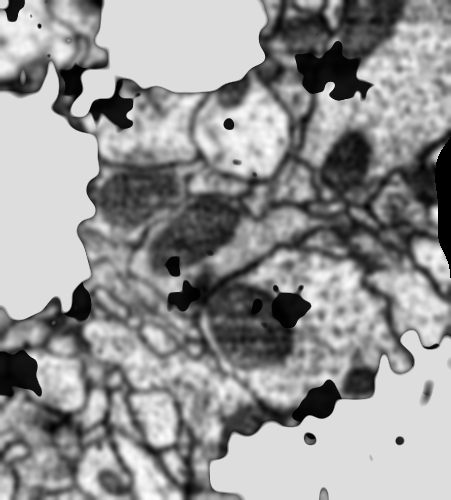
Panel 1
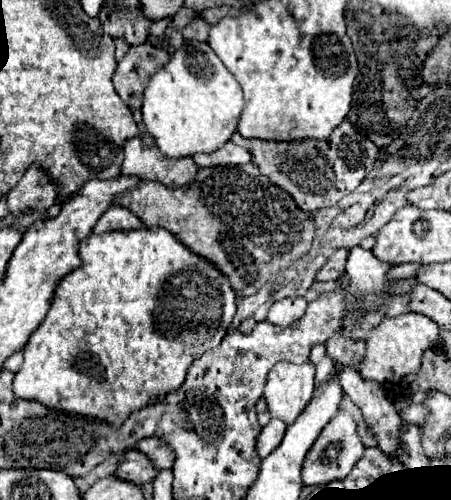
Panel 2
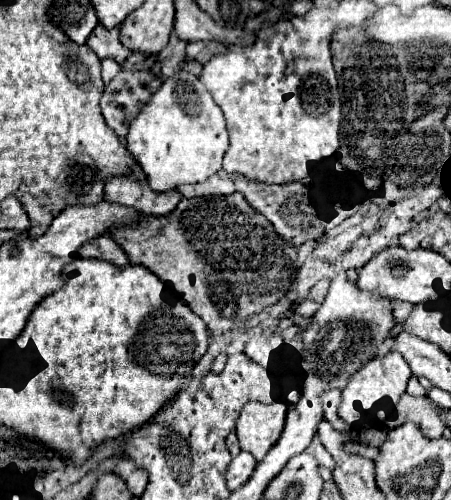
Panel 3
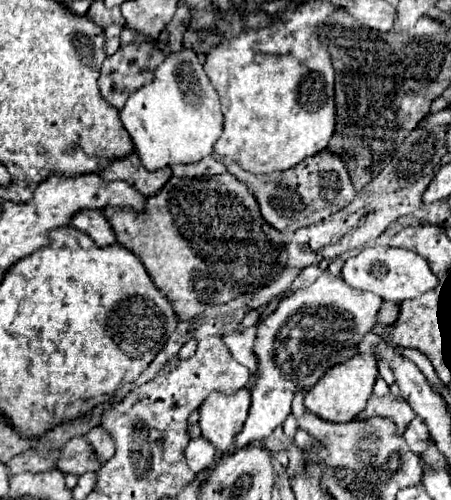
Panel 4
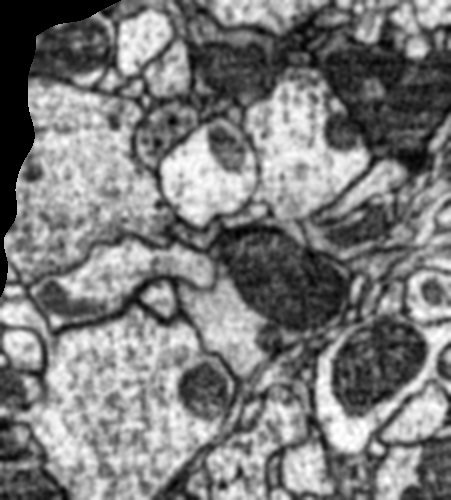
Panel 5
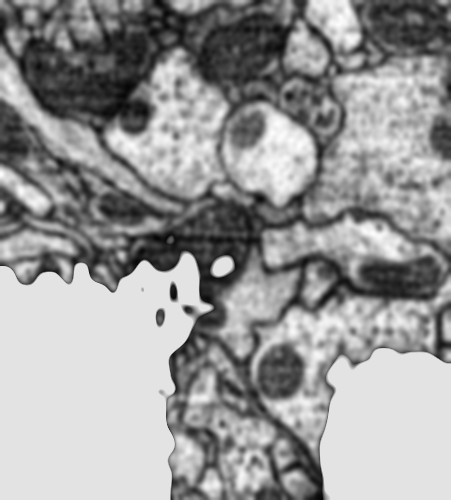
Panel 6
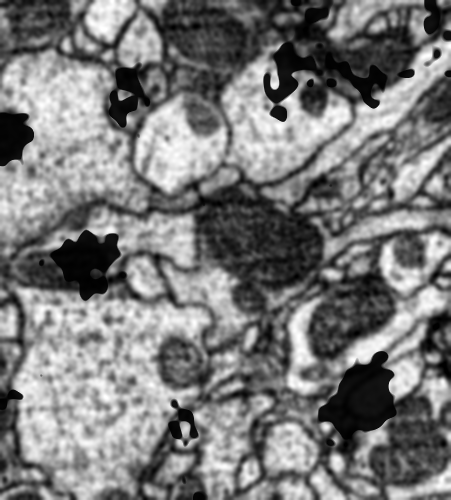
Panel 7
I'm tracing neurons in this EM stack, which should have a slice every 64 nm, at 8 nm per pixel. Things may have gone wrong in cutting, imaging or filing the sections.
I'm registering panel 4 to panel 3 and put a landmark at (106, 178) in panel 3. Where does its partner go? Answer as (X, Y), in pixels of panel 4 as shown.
(96, 147)

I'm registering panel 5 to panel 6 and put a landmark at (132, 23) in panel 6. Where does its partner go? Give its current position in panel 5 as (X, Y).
(342, 44)

